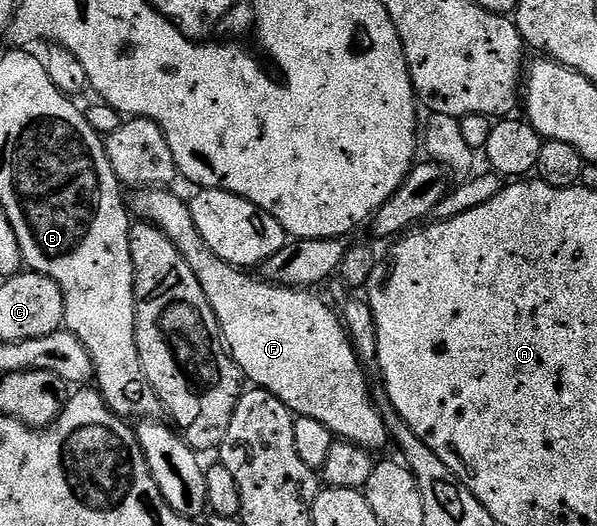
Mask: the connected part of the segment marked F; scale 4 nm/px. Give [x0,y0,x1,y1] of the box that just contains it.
[128,188,388,452]

